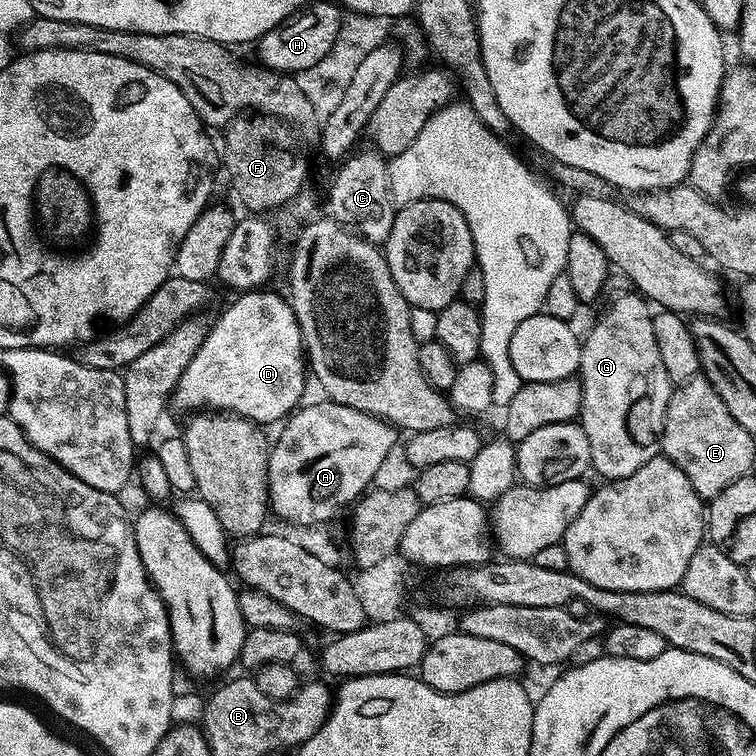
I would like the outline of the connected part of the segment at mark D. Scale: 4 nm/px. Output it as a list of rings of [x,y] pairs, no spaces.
[[[248,290],[237,295],[240,297],[228,312],[211,325],[210,335],[170,397],[173,405],[181,404],[184,414],[197,410],[233,412],[255,424],[269,426],[291,416],[305,399],[306,356],[296,315],[285,297],[283,300],[276,292],[264,291],[268,290]]]

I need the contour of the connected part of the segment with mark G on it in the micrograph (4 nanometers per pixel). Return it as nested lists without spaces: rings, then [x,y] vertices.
[[[627,290],[621,296],[616,296],[608,304],[608,309],[601,314],[596,320],[596,325],[588,332],[588,337],[583,337],[578,353],[580,359],[580,372],[578,368],[578,379],[582,386],[582,406],[580,407],[580,415],[578,423],[586,430],[586,438],[590,438],[590,465],[591,471],[597,472],[598,475],[604,476],[605,481],[621,480],[630,474],[634,474],[634,470],[638,470],[642,466],[646,466],[646,462],[650,462],[650,458],[661,455],[660,435],[664,429],[664,419],[666,418],[666,406],[672,397],[672,389],[674,387],[672,379],[666,374],[666,366],[662,366],[662,354],[658,354],[658,342],[654,342],[654,315],[653,309],[650,307],[649,301],[645,300],[639,292],[635,290]]]

